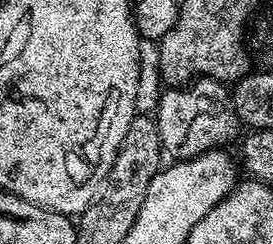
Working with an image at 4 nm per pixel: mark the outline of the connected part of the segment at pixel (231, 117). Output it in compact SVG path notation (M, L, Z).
M198 78L184 89L165 90L169 91L162 93L155 118L161 138L161 150L170 160L194 159L204 151L224 148L227 145L224 143L238 138L239 120L233 108L233 96L226 84L214 79Z

